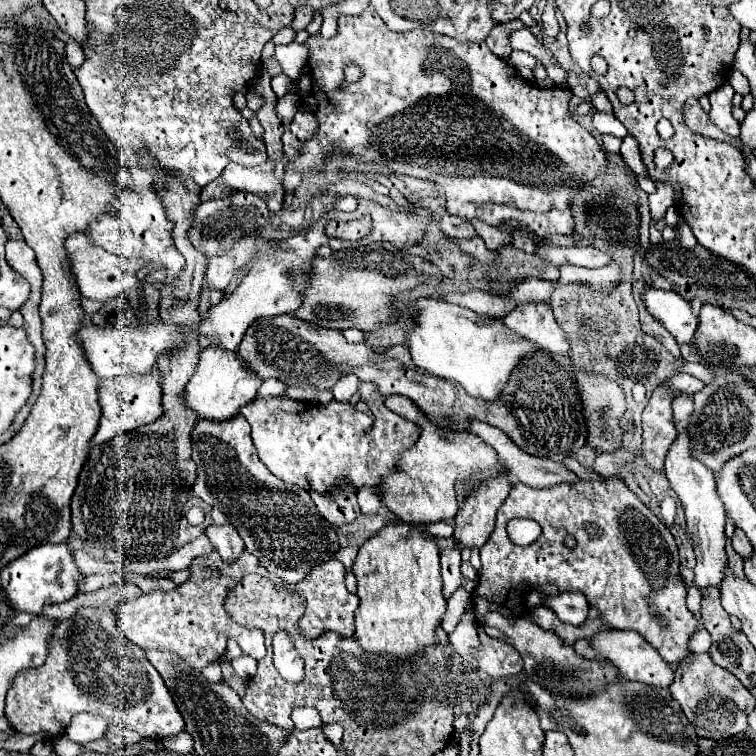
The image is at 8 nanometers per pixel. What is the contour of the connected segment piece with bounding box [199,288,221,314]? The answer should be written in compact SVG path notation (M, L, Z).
M203 288L203 292L201 292L201 306L199 306L201 314L207 314L207 310L213 306L213 300L221 300L221 292Z

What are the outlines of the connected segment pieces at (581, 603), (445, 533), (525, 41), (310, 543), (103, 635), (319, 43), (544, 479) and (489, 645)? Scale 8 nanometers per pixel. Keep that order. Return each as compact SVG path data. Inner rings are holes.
M561 592L559 596L547 596L545 606L555 610L561 622L569 622L575 626L583 624L589 614L587 598L579 592Z
M446 522L431 523L427 530L437 538L451 538L454 534L454 527Z
M521 28L517 32L511 34L511 48L513 50L523 50L523 52L529 52L531 56L535 56L541 64L557 64L557 60L553 58L553 54L549 52L549 48L539 42L531 32L529 28Z
M235 414L221 422L199 420L193 428L191 444L197 464L197 482L191 488L193 494L229 516L247 552L255 554L269 572L295 584L315 564L333 558L339 548L335 528L319 516L307 490L281 482L263 466L251 442L251 428L245 416Z
M95 545L95 608L79 608L75 616L63 620L51 638L47 662L41 668L31 668L21 672L15 678L15 684L7 692L5 718L11 722L11 726L17 732L21 734L47 732L55 738L65 732L71 718L79 712L93 712L115 722L125 720L125 728L139 732L147 740L163 740L167 736L175 736L185 730L183 716L179 714L169 690L165 688L163 678L151 666L151 662L143 656L143 650L131 644L123 636L123 632L119 632L119 626L113 618L113 614L116 617L119 604L142 595L142 591L137 587L134 591L131 587L123 586L122 562L124 559L128 558L119 554L112 546Z
M371 6L365 12L361 12L359 16L339 16L337 34L333 38L323 40L319 34L315 34L307 40L307 46L311 50L311 56L309 56L309 62L301 70L297 88L299 88L301 104L307 106L317 116L319 130L313 134L311 140L307 140L301 146L301 156L295 162L295 166L301 170L301 174L307 174L307 170L311 170L311 168L319 168L323 164L325 156L329 156L331 152L345 152L345 156L351 158L357 164L377 164L377 166L389 168L389 172L431 180L437 188L441 188L447 194L447 212L453 214L453 216L459 216L459 218L465 218L465 220L479 218L479 220L483 220L491 226L499 226L507 220L517 220L519 224L527 226L537 236L537 240L545 240L545 238L551 238L555 234L567 234L567 236L573 234L575 220L571 216L571 192L569 192L571 184L591 184L597 174L607 170L609 160L607 160L607 152L601 148L597 138L571 116L569 102L571 102L573 94L569 90L559 88L559 86L551 86L551 88L533 86L529 80L521 78L519 72L513 66L509 66L503 58L495 56L487 48L485 42L463 44L463 42L457 42L449 36L425 32L425 30L391 32ZM349 64L359 66L363 76L355 84L343 86L343 82L345 82L343 70Z
M475 420L475 424L471 424L471 432L477 434L479 438L483 438L487 444L491 444L497 450L499 460L503 460L503 464L507 464L507 468L509 468L507 472L517 482L523 482L531 488L551 488L551 486L557 486L563 482L565 484L579 482L577 474L571 472L565 464L553 462L549 458L537 458L537 456L531 456L531 454L519 450L519 446L515 446L513 440L495 426Z
M479 628L479 648L477 648L479 668L491 678L519 674L523 670L521 654L505 640L497 640L487 636Z

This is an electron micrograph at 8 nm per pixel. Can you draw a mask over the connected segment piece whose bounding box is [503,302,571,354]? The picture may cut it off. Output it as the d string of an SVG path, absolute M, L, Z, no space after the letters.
M543 302L519 306L509 316L505 316L503 322L519 336L535 340L543 350L551 354L567 354L571 350L565 332L553 318L553 310Z

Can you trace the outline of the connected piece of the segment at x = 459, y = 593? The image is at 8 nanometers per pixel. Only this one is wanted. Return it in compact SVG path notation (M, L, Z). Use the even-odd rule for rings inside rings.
M460 587L447 602L447 610L442 618L441 626L447 634L451 634L459 623L461 615L470 604L471 595Z

